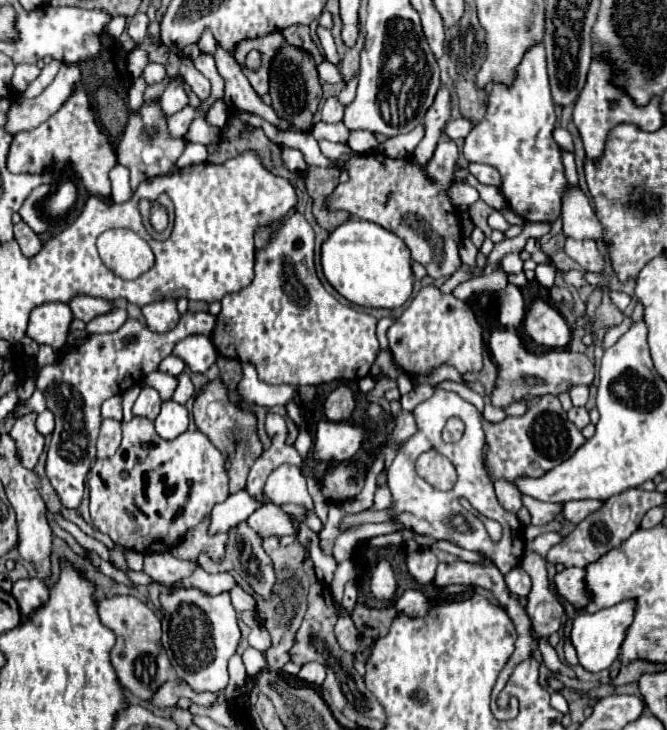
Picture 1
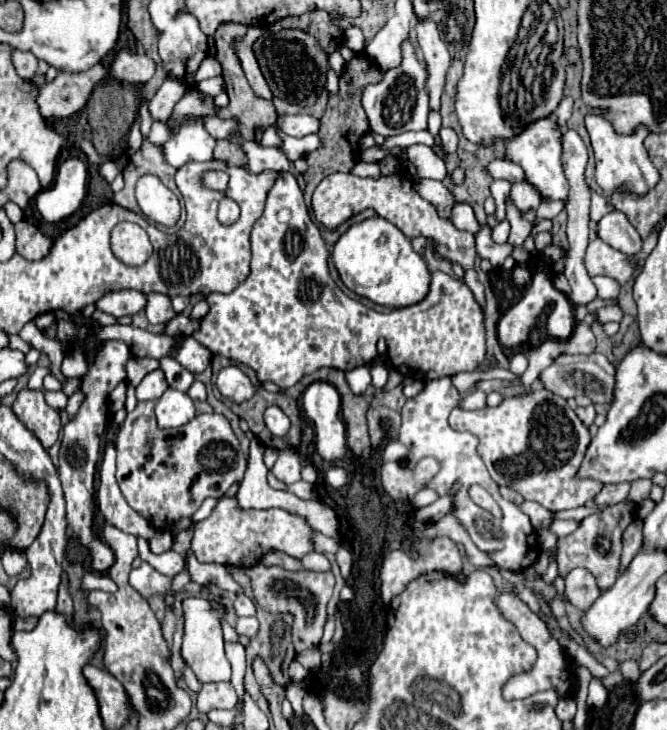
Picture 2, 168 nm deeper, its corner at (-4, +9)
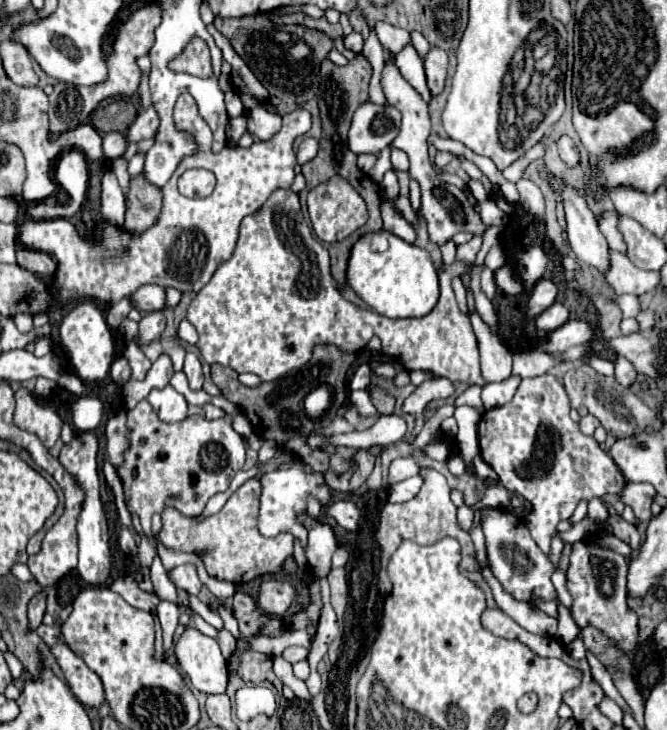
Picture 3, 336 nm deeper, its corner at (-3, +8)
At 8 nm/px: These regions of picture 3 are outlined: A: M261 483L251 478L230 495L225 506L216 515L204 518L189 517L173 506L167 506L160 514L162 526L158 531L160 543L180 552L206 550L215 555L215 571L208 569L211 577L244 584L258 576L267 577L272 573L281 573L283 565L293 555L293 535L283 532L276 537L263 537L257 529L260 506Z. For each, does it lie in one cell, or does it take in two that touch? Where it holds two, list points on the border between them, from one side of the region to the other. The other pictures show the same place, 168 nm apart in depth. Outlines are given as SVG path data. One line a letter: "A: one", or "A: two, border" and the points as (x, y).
A: one

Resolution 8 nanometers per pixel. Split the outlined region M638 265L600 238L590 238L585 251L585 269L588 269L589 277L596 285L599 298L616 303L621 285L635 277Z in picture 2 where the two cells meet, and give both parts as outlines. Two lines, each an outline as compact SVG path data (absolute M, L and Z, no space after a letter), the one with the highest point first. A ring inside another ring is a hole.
M596 236L590 238L585 251L585 269L588 269L589 277L604 275L625 285L635 277L638 265L600 238Z
M596 275L592 277L594 285L596 285L599 298L610 299L612 302L617 302L621 284L614 278L609 278L604 275Z

